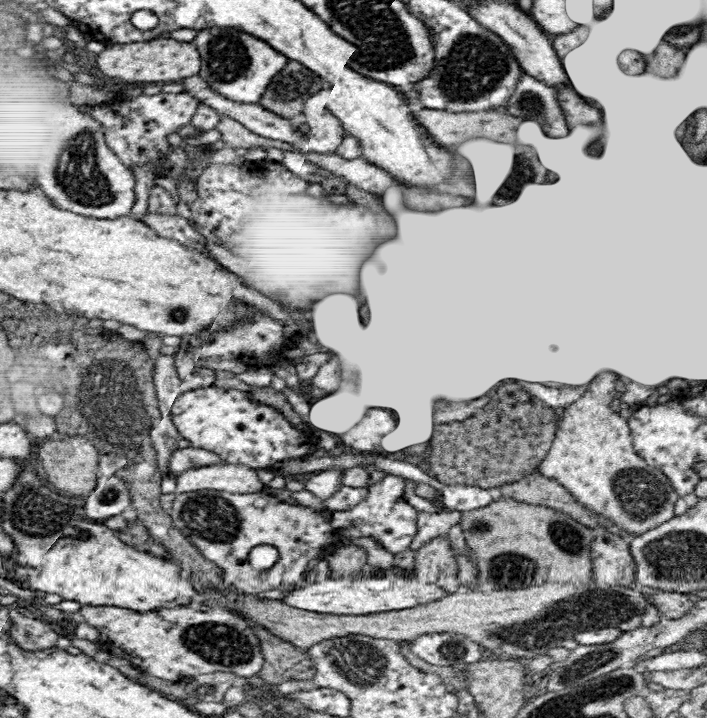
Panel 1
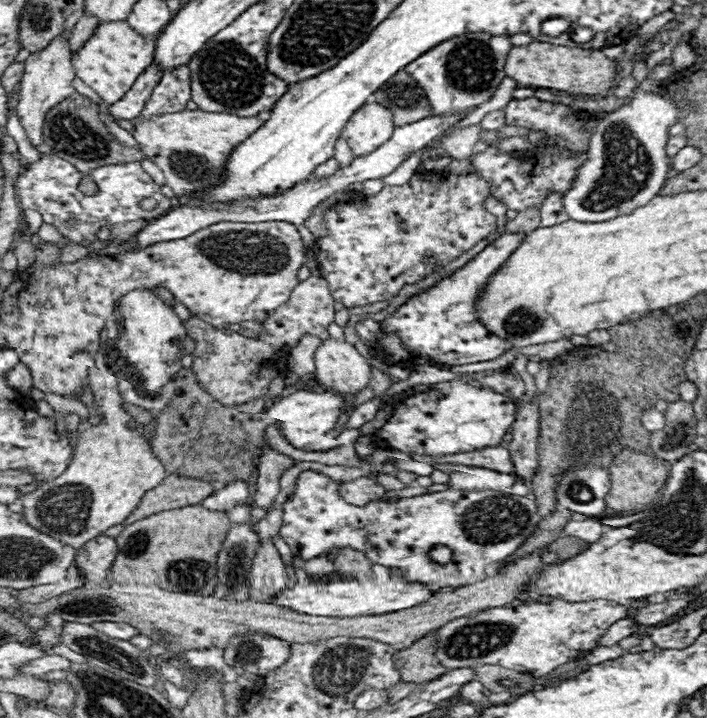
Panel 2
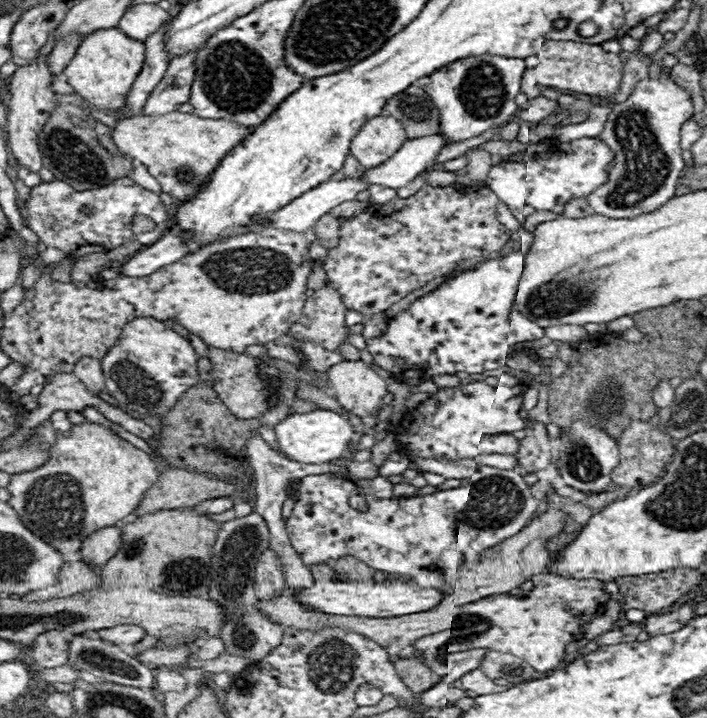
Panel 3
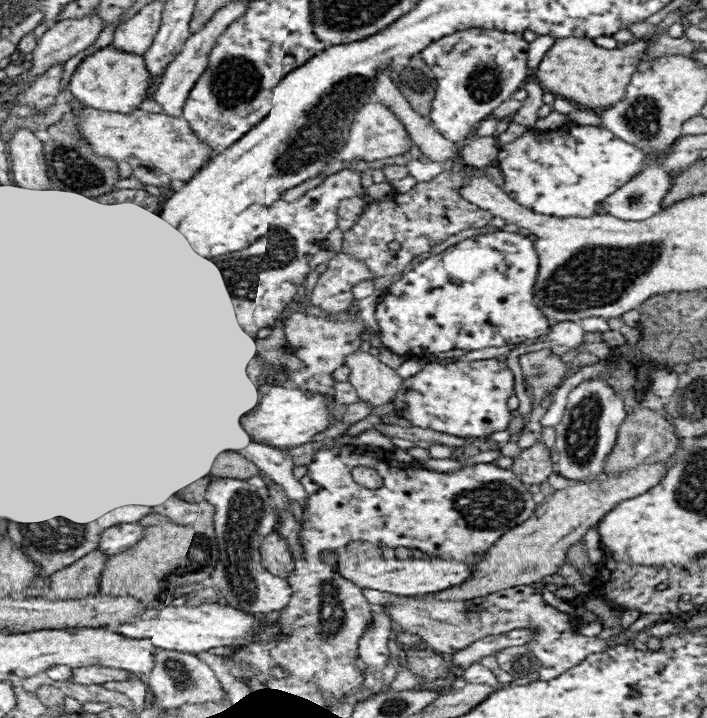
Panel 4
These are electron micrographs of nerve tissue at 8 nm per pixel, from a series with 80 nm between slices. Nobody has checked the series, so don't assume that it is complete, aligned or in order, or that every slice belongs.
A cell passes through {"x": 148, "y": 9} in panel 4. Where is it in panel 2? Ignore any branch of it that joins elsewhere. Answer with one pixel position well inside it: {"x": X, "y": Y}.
{"x": 153, "y": 15}

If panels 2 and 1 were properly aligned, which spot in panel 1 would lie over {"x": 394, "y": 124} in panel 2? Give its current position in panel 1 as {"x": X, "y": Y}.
{"x": 303, "y": 115}

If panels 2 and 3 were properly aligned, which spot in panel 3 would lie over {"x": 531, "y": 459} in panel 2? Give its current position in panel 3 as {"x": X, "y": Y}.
{"x": 543, "y": 440}

